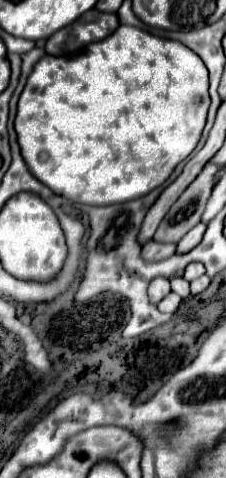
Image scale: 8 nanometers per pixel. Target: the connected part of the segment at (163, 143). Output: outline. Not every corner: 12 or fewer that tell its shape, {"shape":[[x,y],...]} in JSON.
{"shape":[[120,26],[36,64],[24,162],[120,204],[196,148],[208,70]]}

